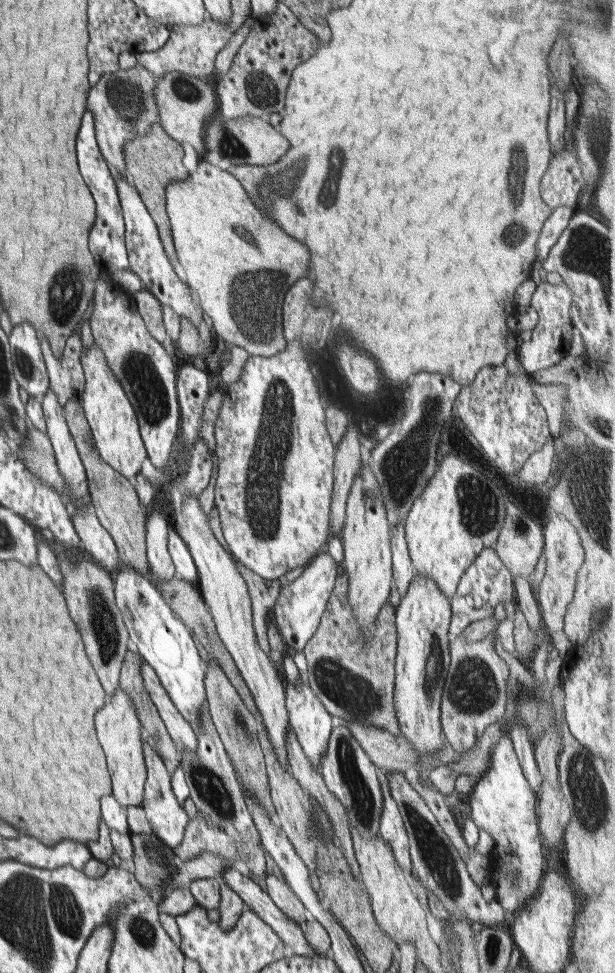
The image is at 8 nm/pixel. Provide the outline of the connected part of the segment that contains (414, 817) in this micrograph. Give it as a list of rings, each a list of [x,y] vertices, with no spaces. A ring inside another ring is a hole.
[[[402,771],[385,773],[390,786],[390,796],[398,807],[407,836],[409,839],[409,854],[412,867],[421,884],[430,890],[446,910],[451,918],[468,920],[470,923],[479,922],[492,929],[507,928],[507,920],[504,908],[493,900],[488,903],[482,897],[480,888],[473,882],[468,872],[460,872],[460,853],[455,848],[452,840],[443,832],[443,828],[437,822],[432,809],[428,808],[420,793],[416,793],[410,785],[410,781],[404,777]],[[454,866],[456,872],[454,874]]]

